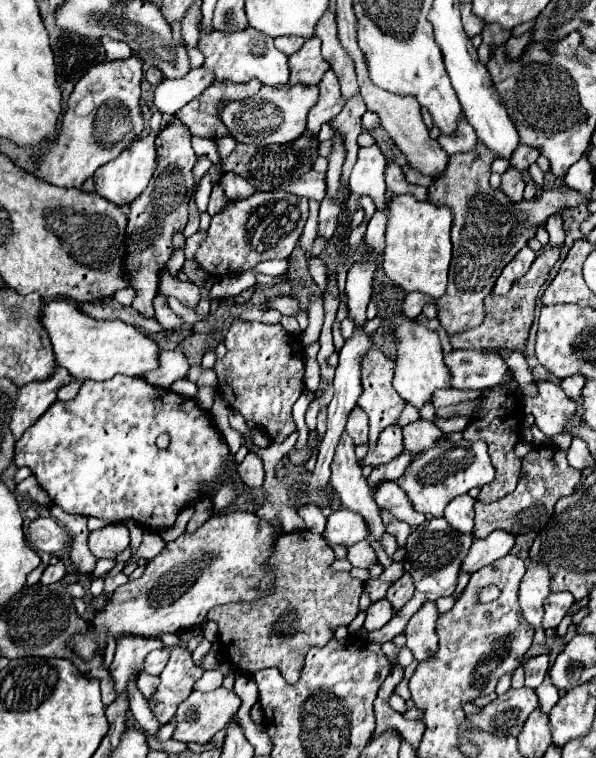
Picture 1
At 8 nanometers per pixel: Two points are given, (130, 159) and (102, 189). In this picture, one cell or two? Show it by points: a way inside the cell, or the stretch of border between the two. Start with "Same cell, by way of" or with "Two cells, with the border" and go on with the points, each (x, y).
Same cell, by way of (125, 181)

